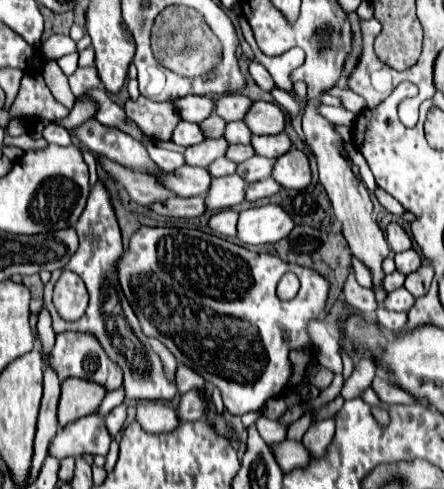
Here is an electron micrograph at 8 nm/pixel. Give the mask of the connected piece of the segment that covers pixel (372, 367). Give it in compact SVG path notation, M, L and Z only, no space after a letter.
M363 360L357 366L359 370L349 376L349 380L346 380L341 390L341 396L345 400L360 396L366 388L370 387L377 370L377 364L373 360Z

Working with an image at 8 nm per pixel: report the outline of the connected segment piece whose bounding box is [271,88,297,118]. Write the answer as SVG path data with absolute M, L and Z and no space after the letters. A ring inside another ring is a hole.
M273 88L273 90L271 90L271 96L275 98L275 102L277 102L291 118L297 114L297 102L291 98L291 94L287 94L287 92L281 90L281 88Z

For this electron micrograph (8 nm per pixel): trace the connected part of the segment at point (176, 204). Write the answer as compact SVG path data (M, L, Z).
M173 196L165 204L153 204L151 210L163 216L175 216L175 218L197 218L203 212L207 212L207 204L203 196L193 196L193 198L179 198Z

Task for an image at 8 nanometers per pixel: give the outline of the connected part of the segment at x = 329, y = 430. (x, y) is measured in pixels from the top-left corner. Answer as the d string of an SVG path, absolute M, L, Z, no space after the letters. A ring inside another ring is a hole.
M329 418L329 420L323 420L323 422L315 422L303 436L303 446L315 456L315 458L321 458L331 440L335 436L335 420Z

